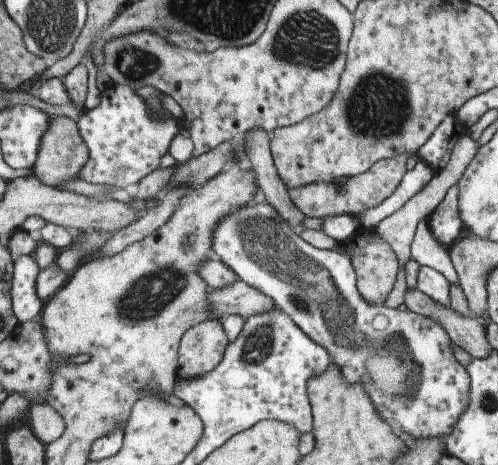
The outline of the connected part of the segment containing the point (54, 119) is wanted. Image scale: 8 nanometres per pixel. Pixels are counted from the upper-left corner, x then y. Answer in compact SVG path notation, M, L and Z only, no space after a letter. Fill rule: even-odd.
M51 116L51 125L40 141L39 153L34 169L34 176L48 186L58 186L67 180L79 176L84 164L88 160L88 149L78 132L76 121L66 116Z

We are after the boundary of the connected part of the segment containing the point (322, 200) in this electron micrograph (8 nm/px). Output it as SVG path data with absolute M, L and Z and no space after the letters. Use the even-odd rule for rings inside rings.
M404 153L389 159L382 159L362 174L332 182L315 182L305 187L287 189L287 192L294 206L300 209L306 217L325 219L334 215L352 215L352 218L358 218L360 214L364 214L364 210L372 210L378 204L382 204L398 188L407 171L406 160L412 155L414 154Z

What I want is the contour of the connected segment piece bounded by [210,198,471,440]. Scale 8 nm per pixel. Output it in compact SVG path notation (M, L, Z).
M262 198L254 202L252 206L249 204L248 207L241 207L236 212L221 219L213 231L213 243L210 248L213 257L218 258L226 266L229 266L241 281L247 282L256 288L256 290L273 298L275 304L296 323L296 326L302 328L308 335L308 338L311 338L316 344L323 346L329 352L331 362L343 374L344 380L352 385L360 383L365 388L368 398L372 401L378 414L386 422L393 420L396 424L400 424L404 437L411 437L416 440L428 438L444 439L445 437L447 439L452 434L459 416L464 414L465 409L469 405L471 380L468 371L455 357L451 338L444 328L442 328L442 325L439 325L435 320L427 316L416 314L410 310L400 311L399 309L390 309L385 307L384 304L374 305L369 303L358 292L351 256L346 251L342 249L317 249L311 244L308 244L303 238L300 238L299 231L284 221L281 215L277 213L277 210L272 205L264 202Z

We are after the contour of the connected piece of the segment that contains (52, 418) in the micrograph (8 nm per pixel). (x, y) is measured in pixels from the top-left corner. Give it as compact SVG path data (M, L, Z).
M31 405L29 410L30 426L42 444L58 440L65 429L65 422L59 412L50 405Z

